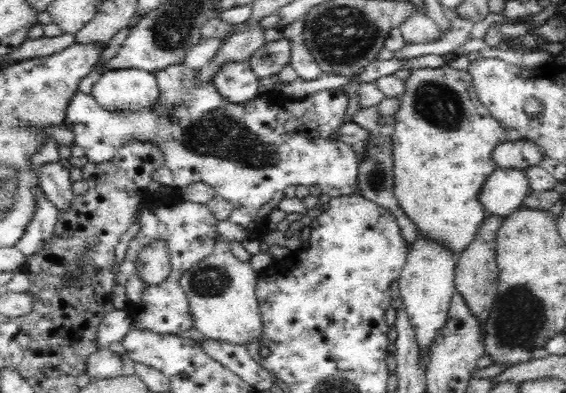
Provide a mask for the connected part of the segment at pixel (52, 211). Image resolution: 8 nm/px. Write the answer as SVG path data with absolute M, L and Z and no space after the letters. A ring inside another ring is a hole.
M42 188L36 190L37 207L32 221L29 223L22 239L16 243L16 248L25 258L34 256L43 249L43 242L49 242L54 237L55 227L58 223L58 209L51 201L45 198Z

